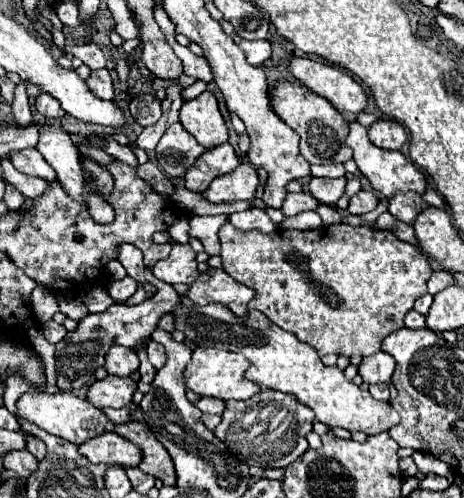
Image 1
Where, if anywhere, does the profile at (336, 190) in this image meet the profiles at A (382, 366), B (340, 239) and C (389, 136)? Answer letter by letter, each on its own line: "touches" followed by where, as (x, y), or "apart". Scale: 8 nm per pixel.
A: apart
B: apart
C: apart

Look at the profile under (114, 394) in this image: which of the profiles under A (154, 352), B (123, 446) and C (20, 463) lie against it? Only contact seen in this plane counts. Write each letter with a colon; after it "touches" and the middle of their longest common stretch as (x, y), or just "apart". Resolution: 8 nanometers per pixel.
A: apart
B: apart
C: apart

